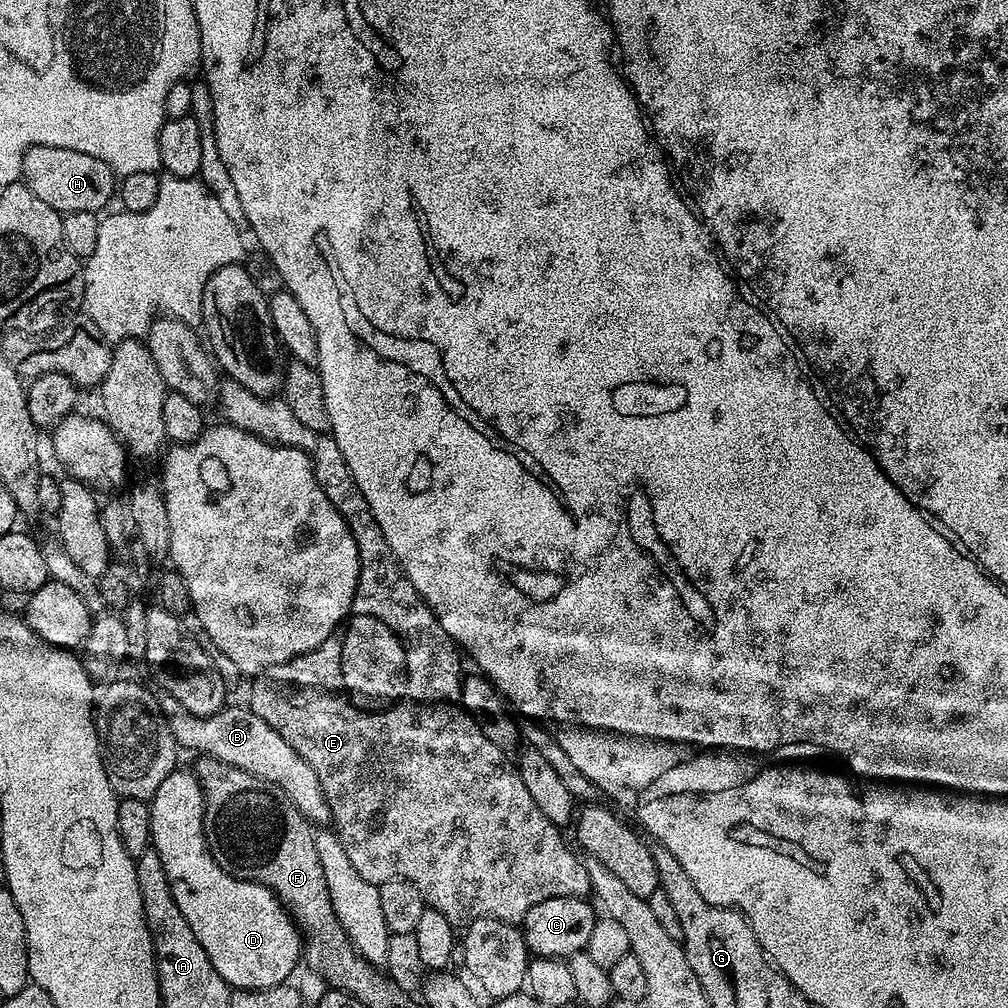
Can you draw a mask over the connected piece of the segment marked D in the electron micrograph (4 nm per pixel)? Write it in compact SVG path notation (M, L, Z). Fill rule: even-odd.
M177 770L171 772L158 786L150 801L151 848L162 858L166 878L170 882L170 894L182 910L182 918L190 922L194 938L202 942L202 950L214 962L214 970L228 983L232 990L266 990L278 986L289 979L288 976L302 960L302 937L296 923L292 921L284 905L276 899L270 889L261 884L236 880L214 858L204 837L204 791L200 789L200 779L195 771Z

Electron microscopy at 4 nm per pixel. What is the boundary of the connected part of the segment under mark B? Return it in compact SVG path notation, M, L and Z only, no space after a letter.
M161 695L159 702L160 712L168 720L170 734L174 734L177 745L183 751L185 748L188 752L196 752L197 757L209 756L218 762L238 766L238 770L246 770L246 774L254 774L274 787L281 788L313 825L324 826L331 821L330 806L322 794L322 786L318 786L318 774L314 774L314 770L302 762L294 746L290 746L290 742L286 742L286 738L274 730L274 726L258 718L251 708L225 706L209 716L195 716L173 696Z

